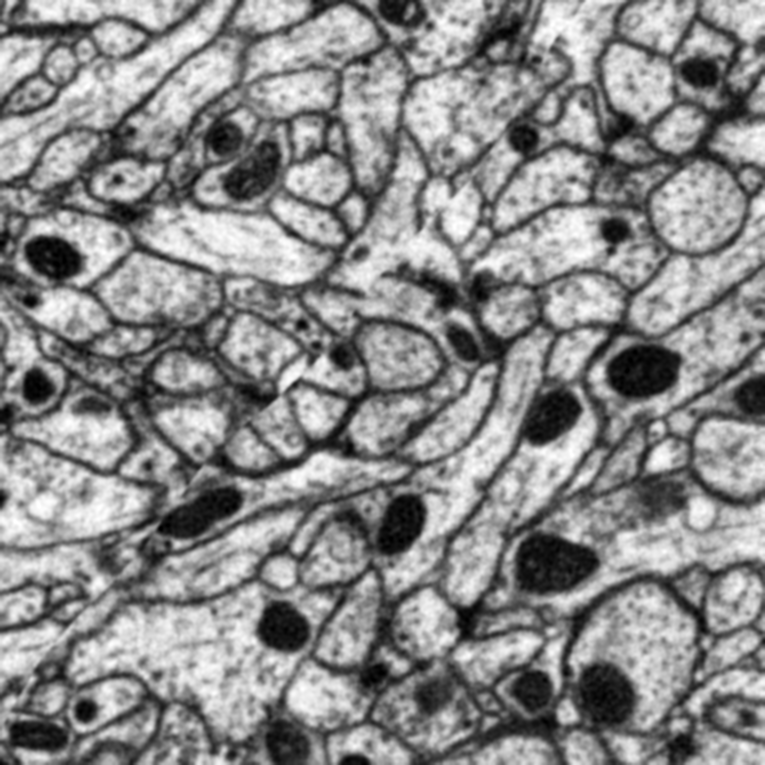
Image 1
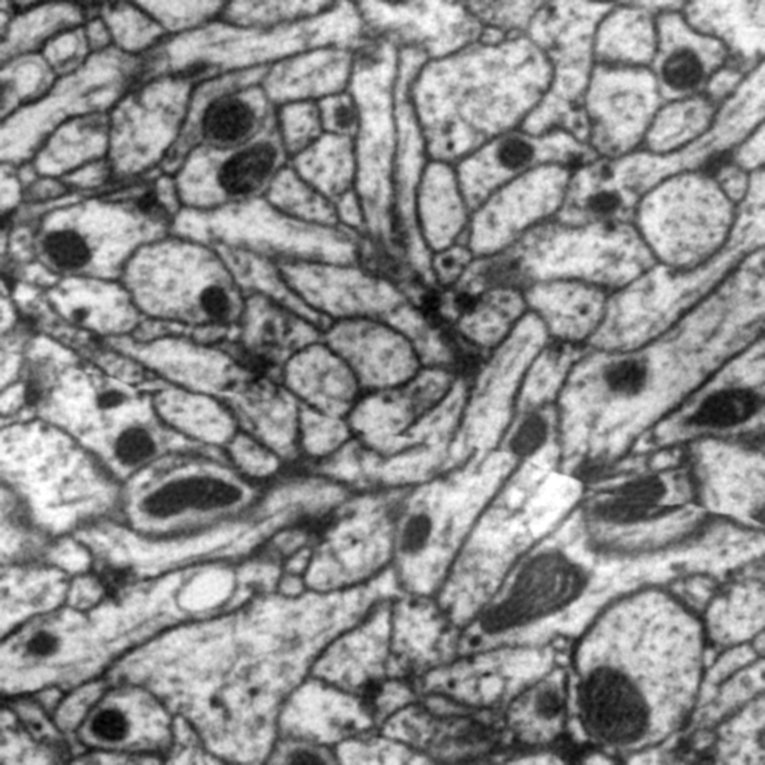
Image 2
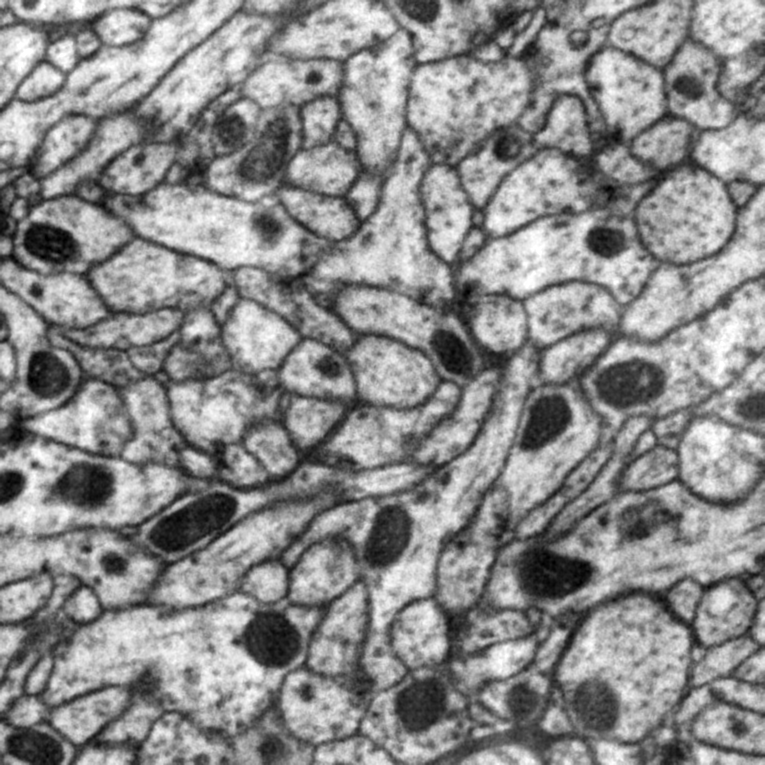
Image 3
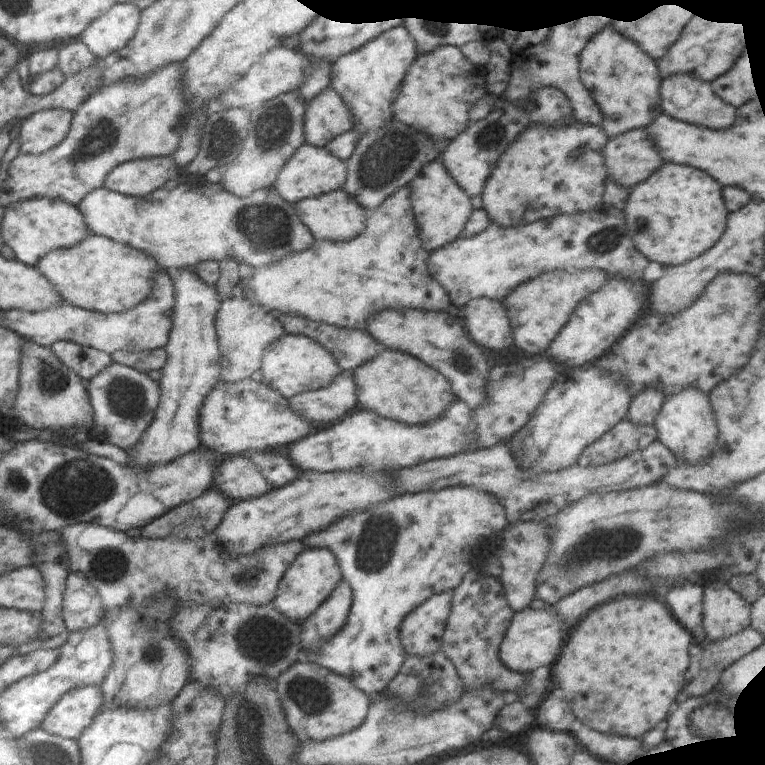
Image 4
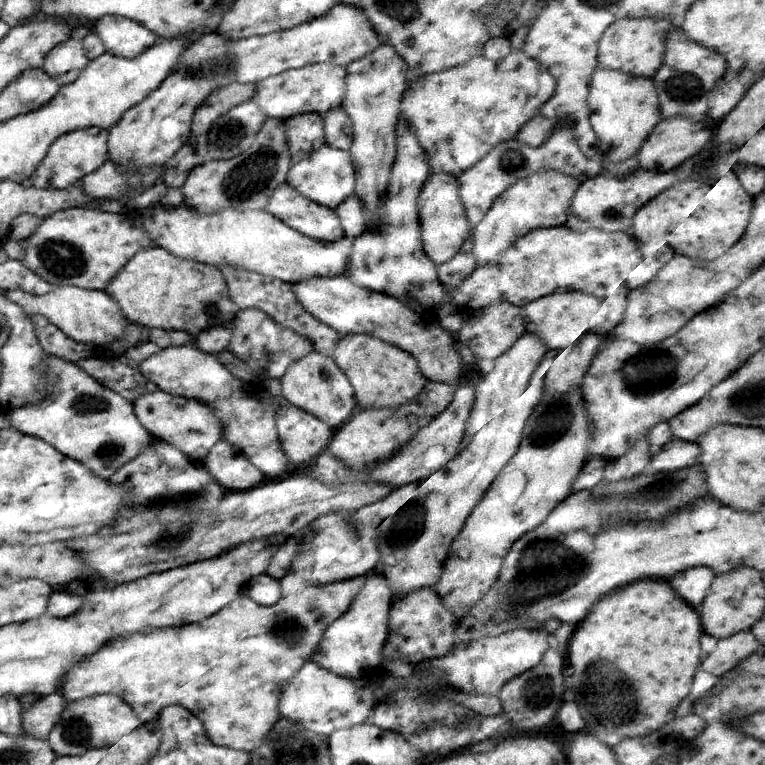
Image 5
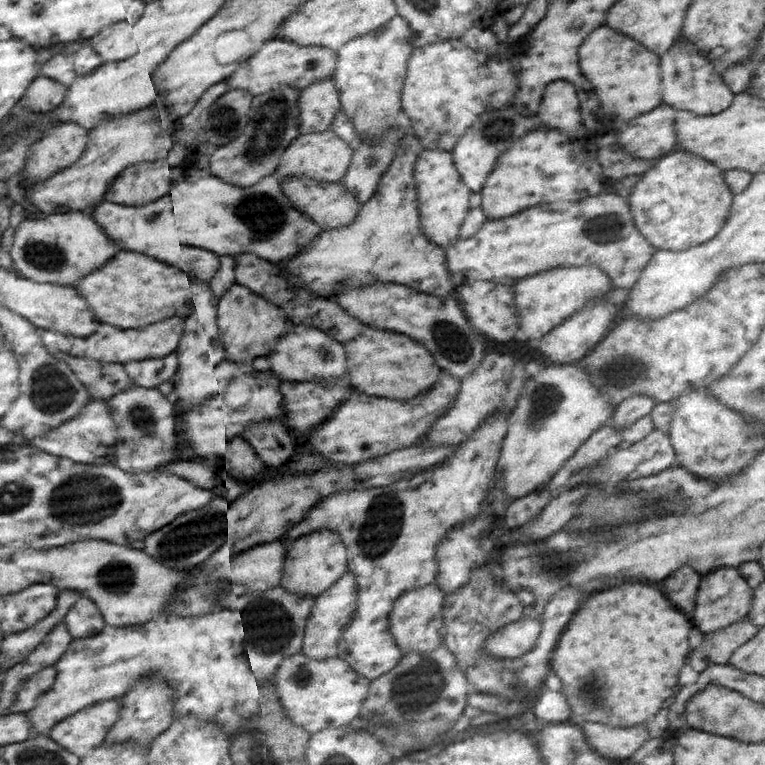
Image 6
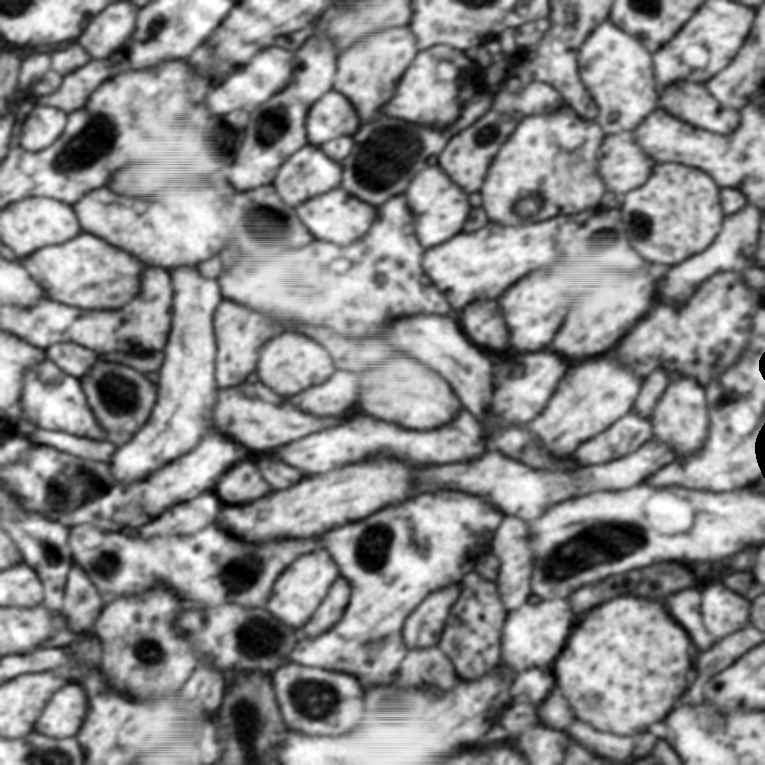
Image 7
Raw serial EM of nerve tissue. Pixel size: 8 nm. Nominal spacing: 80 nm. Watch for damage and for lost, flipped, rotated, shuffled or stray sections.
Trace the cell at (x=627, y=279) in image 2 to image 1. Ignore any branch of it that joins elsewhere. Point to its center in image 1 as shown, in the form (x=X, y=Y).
(x=618, y=242)

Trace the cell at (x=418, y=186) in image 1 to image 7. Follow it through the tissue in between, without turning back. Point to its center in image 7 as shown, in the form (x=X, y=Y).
(x=357, y=290)

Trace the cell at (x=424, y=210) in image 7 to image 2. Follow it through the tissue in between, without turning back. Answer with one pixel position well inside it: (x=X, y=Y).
(x=443, y=214)

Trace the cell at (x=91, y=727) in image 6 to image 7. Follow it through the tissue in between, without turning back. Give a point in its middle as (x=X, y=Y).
(x=64, y=715)

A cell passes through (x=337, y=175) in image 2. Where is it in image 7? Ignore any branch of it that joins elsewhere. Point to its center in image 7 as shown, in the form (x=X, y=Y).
(x=308, y=174)

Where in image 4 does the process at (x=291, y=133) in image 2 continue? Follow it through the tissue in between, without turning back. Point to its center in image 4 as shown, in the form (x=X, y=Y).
(x=327, y=117)

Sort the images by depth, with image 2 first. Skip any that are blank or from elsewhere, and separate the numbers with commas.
2, 5, 1, 3, 6, 4, 7

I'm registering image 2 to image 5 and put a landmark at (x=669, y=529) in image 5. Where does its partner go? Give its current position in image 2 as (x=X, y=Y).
(x=672, y=541)

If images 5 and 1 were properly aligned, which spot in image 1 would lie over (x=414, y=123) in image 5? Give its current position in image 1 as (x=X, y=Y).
(x=414, y=125)

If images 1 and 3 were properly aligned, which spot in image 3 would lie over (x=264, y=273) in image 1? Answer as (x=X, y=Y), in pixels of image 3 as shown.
(x=273, y=262)

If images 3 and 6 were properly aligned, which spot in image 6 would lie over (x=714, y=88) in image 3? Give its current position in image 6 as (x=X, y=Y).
(x=711, y=75)

